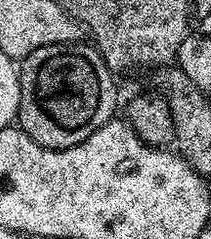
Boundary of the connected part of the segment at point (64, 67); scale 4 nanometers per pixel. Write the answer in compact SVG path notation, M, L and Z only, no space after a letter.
M86 42L44 46L21 61L20 104L17 127L45 148L71 148L100 126L115 119L115 73L102 60L97 48Z

